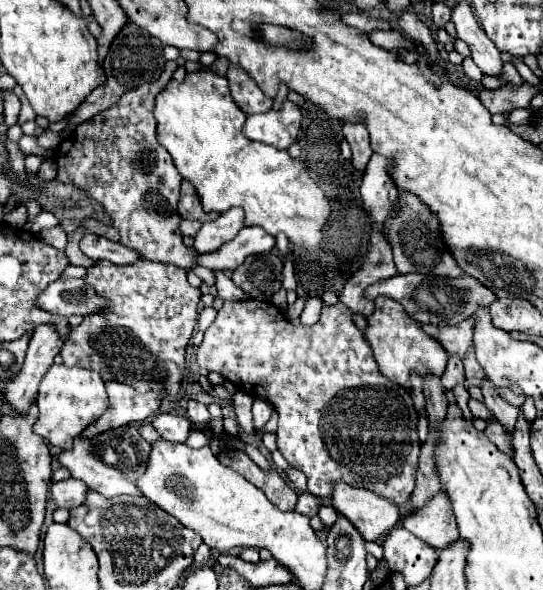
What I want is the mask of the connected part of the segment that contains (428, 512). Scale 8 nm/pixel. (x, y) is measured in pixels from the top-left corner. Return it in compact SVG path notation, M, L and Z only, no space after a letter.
M439 491L421 511L407 517L403 527L435 549L445 549L459 539L451 501L445 497L445 491Z

